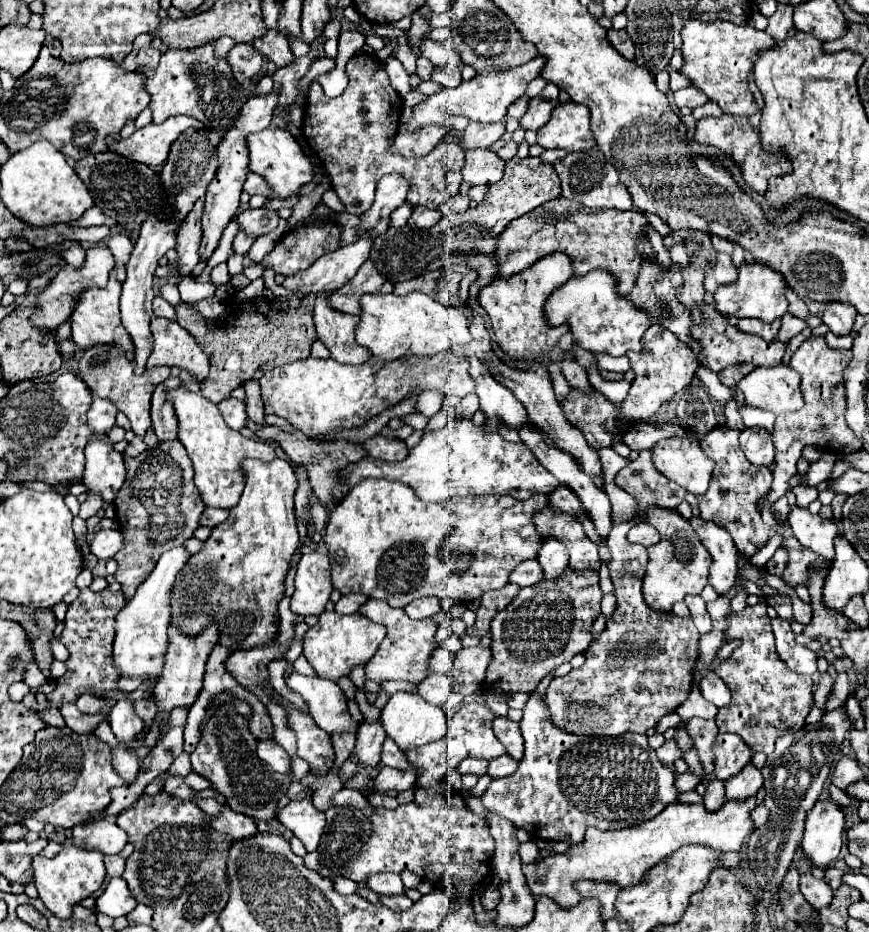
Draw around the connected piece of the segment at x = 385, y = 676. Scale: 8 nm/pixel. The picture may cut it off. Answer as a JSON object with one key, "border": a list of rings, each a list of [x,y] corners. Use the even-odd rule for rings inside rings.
{"border":[[[367,600],[359,608],[361,616],[367,616],[375,624],[383,624],[387,628],[387,638],[379,646],[379,652],[367,662],[365,676],[375,682],[383,680],[407,680],[413,684],[419,684],[429,674],[429,658],[435,650],[433,636],[437,632],[437,624],[431,618],[425,620],[413,620],[403,610],[393,610],[387,602],[381,600]]]}

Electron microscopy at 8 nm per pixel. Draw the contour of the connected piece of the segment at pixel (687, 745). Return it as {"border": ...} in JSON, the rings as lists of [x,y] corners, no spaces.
{"border":[[[683,724],[677,728],[677,732],[675,732],[673,740],[675,740],[677,748],[679,748],[683,754],[685,754],[685,752],[689,752],[689,750],[693,748],[693,738],[691,738],[691,736],[689,736],[689,732],[683,728]]]}

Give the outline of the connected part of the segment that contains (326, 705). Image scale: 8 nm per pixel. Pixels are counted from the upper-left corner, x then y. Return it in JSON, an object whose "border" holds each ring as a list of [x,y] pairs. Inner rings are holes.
{"border":[[[293,672],[287,686],[305,698],[315,724],[327,734],[359,730],[359,724],[347,714],[347,700],[335,682]]]}

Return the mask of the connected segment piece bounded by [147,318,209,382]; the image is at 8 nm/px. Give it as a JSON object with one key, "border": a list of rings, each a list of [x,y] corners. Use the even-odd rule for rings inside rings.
{"border":[[[153,318],[151,334],[155,346],[147,360],[147,368],[177,366],[193,374],[197,382],[203,382],[207,378],[209,360],[205,358],[203,350],[197,346],[195,338],[187,330],[183,330],[177,322]]]}

